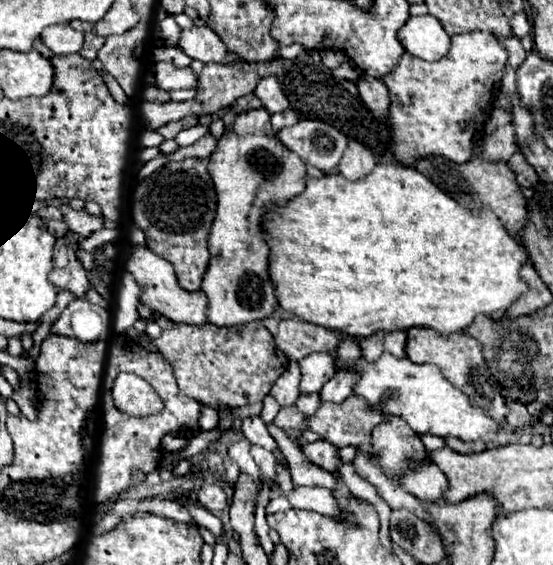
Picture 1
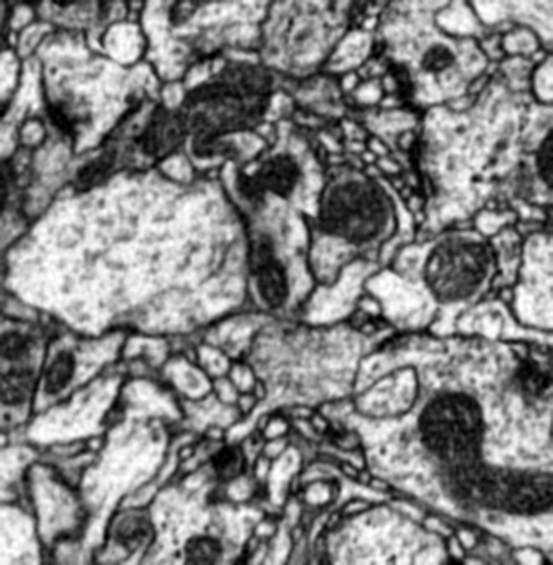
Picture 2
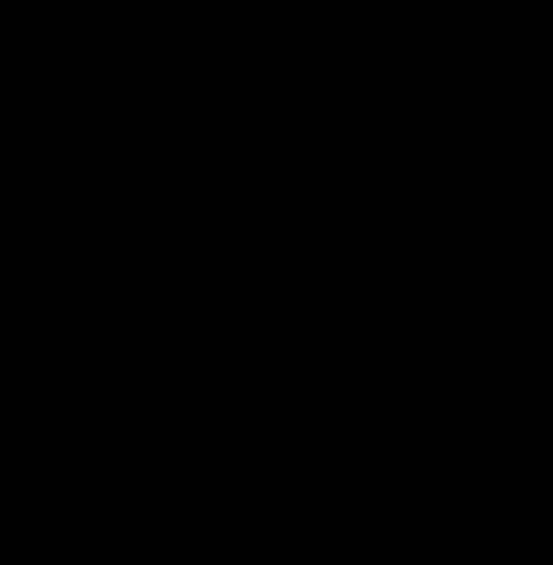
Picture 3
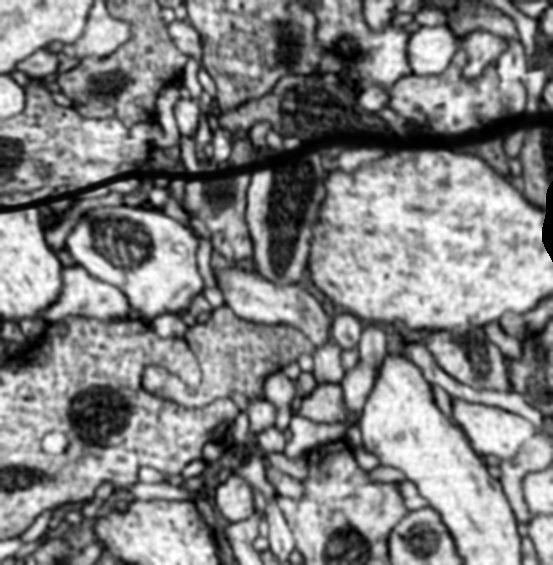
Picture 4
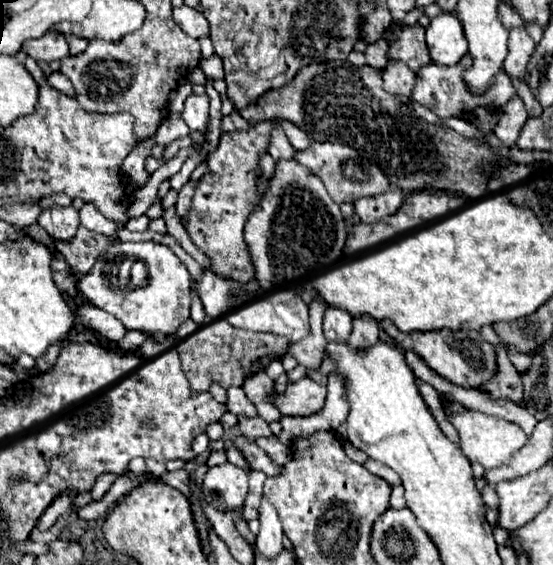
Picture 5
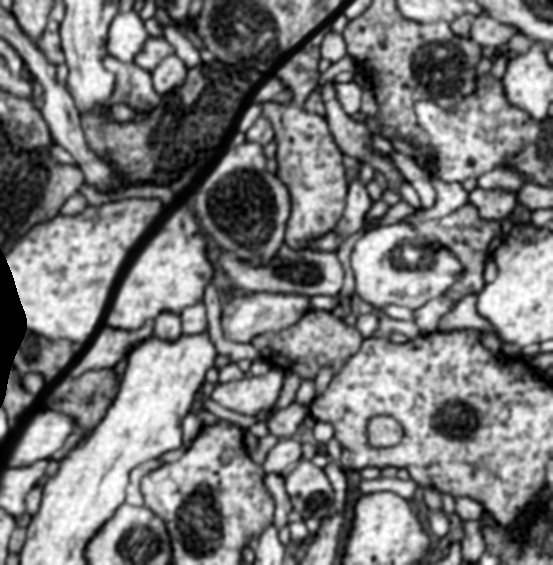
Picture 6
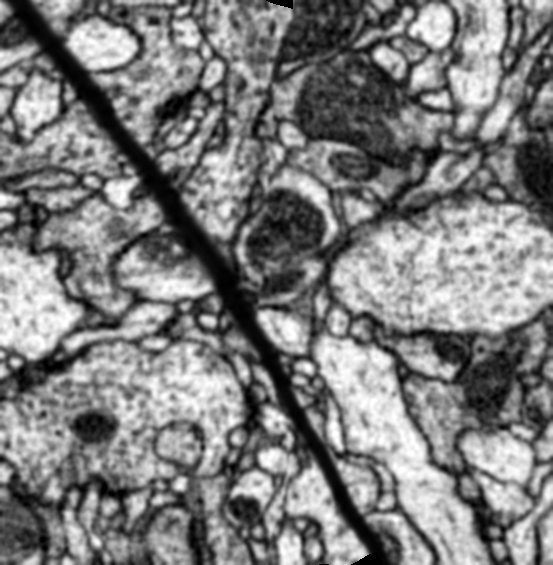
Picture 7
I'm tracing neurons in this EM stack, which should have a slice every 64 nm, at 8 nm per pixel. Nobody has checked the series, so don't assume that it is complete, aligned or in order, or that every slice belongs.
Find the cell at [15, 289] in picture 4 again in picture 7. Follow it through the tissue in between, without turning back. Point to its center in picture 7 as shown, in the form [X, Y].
[4, 294]

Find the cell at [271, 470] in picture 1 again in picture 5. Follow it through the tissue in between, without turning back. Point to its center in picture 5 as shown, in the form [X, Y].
[253, 428]

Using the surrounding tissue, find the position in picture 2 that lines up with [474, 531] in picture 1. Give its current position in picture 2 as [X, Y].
[61, 528]

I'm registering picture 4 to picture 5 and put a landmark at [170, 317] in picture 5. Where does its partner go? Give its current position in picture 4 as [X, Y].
[180, 291]

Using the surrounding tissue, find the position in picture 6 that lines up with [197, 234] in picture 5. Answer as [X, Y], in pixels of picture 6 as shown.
[344, 213]

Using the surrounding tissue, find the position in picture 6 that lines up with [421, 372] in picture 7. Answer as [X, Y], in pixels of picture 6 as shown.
[104, 364]

